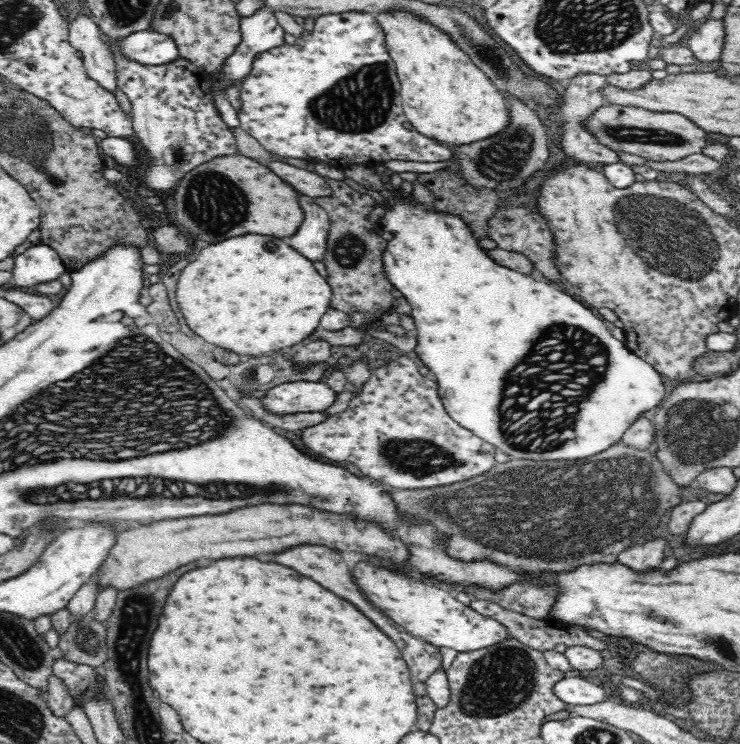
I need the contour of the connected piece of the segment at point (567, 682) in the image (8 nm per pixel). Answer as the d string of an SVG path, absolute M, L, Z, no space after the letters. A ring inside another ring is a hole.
M564 678L556 684L554 696L566 702L566 706L594 706L608 702L608 696L602 686L588 682L586 678Z

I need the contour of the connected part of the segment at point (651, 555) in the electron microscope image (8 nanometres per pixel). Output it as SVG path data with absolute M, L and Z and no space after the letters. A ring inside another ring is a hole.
M652 540L646 544L634 544L624 554L620 554L618 562L632 568L632 570L652 570L658 568L662 562L664 552L664 540Z

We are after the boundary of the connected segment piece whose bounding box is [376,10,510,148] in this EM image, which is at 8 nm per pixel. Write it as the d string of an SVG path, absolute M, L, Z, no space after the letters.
M404 10L376 14L376 22L386 34L386 50L398 68L410 128L448 148L494 138L506 128L510 110L502 92L446 32Z

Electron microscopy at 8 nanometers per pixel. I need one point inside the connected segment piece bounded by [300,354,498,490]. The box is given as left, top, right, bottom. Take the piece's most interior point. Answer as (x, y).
(396, 430)

